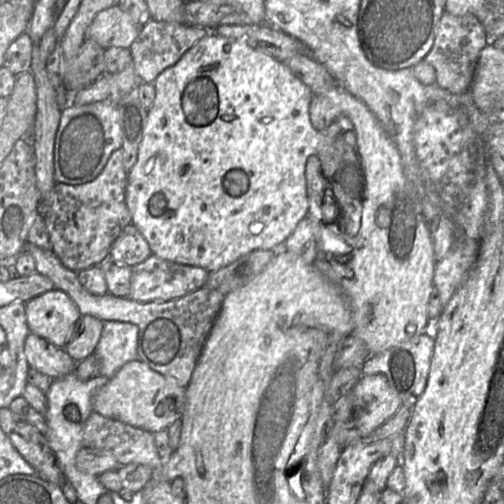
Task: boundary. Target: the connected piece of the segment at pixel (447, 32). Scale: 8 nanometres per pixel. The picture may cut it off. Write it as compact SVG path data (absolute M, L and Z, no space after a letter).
M446 11L439 21L433 46L424 61L435 69L435 83L451 92L470 90L481 50L490 42L483 25L471 14L454 16Z

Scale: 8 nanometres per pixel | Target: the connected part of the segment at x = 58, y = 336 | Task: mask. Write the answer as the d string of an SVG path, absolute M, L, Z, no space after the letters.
M52 289L28 300L25 302L25 310L30 332L60 348L65 348L70 341L75 324L82 316L72 299L59 289Z

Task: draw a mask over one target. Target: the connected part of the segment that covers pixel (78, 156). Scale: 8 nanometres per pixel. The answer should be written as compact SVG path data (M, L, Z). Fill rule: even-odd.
M108 101L75 106L71 103L62 109L54 145L54 177L56 182L69 185L85 184L94 180L104 169L111 154L122 148L122 132L118 107Z

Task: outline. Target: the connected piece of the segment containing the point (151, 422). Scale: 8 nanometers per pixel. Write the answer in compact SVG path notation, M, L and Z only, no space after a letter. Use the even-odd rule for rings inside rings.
M140 360L124 364L108 382L93 395L93 411L125 424L155 433L166 430L182 418L186 403L186 387L179 386L173 378L166 378Z

